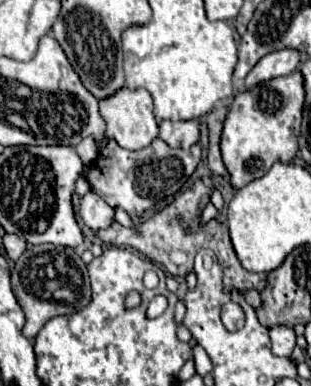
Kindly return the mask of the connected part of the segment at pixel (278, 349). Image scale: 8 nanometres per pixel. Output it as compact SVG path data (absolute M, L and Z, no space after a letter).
M277 325L269 333L271 333L271 341L273 341L273 353L279 357L289 357L295 347L295 331L291 327Z

